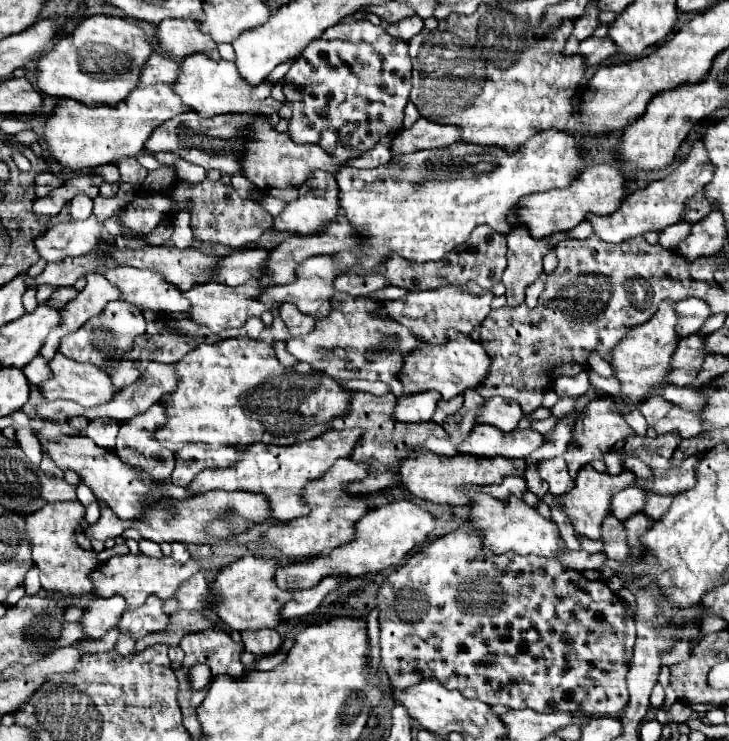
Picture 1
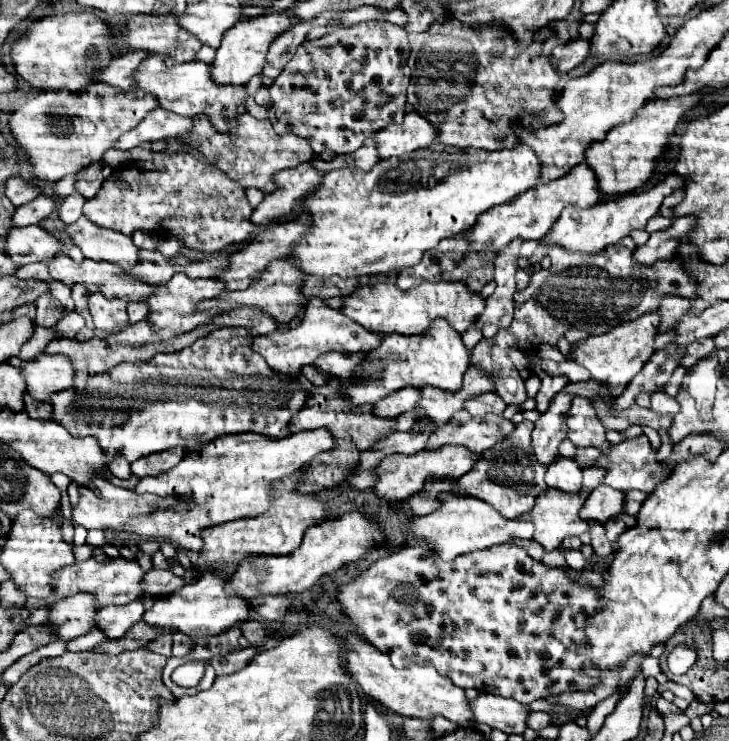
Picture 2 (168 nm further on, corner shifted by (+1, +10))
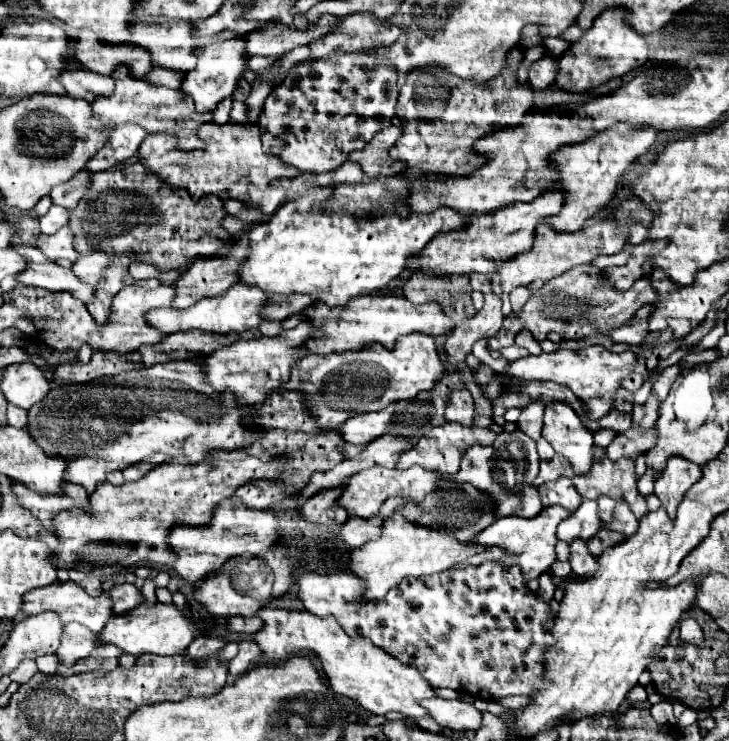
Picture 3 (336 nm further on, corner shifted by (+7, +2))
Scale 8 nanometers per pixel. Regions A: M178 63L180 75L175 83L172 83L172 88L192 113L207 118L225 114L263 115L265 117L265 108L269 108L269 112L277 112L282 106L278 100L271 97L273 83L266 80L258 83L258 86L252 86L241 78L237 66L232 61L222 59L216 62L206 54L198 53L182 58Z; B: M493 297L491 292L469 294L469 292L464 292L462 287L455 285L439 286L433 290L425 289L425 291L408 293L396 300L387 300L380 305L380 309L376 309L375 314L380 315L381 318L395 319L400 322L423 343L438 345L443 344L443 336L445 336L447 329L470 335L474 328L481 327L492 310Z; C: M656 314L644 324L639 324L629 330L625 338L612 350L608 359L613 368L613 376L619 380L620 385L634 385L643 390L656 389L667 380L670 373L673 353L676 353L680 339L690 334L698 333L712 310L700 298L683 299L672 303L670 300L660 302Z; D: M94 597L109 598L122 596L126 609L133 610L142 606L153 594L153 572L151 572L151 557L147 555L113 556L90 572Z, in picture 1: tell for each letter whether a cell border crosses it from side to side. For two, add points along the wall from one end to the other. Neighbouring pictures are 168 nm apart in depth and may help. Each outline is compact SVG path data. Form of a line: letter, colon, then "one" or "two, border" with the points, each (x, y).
A: one
B: one
C: two, border (674, 303), (673, 309), (678, 316), (675, 332), (679, 339)
D: one

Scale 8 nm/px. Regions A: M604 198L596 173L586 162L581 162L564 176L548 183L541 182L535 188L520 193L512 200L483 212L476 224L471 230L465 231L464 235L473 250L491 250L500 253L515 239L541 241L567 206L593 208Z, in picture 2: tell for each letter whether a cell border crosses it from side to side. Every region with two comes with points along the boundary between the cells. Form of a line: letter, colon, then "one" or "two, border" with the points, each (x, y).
A: one

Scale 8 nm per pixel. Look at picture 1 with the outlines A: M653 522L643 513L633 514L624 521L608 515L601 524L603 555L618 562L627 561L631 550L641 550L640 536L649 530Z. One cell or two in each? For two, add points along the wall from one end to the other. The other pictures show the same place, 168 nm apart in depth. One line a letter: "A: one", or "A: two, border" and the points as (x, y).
A: two, border (624, 521), (625, 542), (630, 550)

